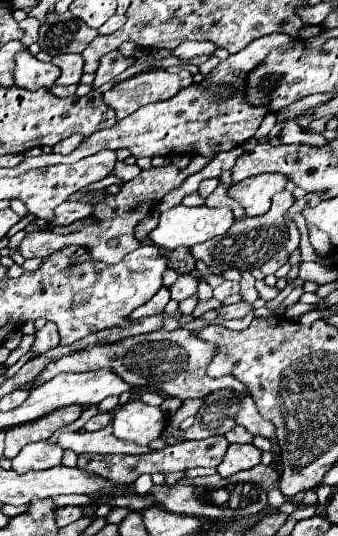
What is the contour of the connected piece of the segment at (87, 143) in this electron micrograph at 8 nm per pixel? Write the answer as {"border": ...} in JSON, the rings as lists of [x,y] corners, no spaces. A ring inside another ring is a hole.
{"border":[[[272,33],[260,39],[254,39],[244,51],[238,51],[236,55],[230,55],[226,61],[220,61],[220,65],[204,77],[200,85],[192,83],[178,95],[174,95],[168,101],[152,103],[140,107],[136,113],[128,115],[126,119],[118,121],[114,127],[100,129],[86,137],[72,153],[60,155],[60,153],[44,153],[40,157],[28,157],[22,163],[18,163],[20,175],[26,173],[32,167],[46,167],[46,165],[58,165],[58,163],[76,163],[82,157],[94,155],[100,149],[128,149],[136,159],[140,157],[172,157],[172,155],[208,155],[210,159],[216,157],[222,151],[230,151],[242,143],[246,143],[250,137],[254,137],[256,129],[260,127],[266,109],[254,107],[242,99],[242,89],[246,75],[268,55],[268,51],[276,45],[290,47],[292,39],[288,35]]]}

